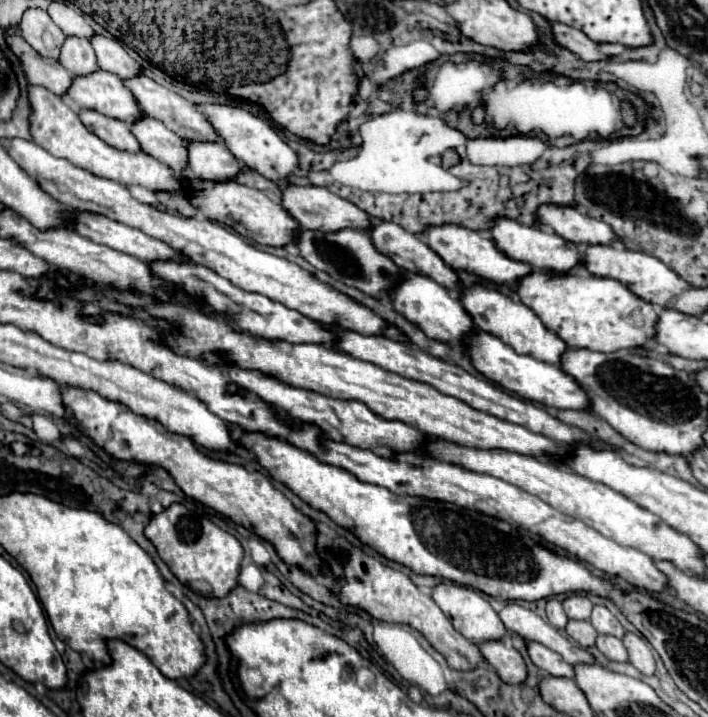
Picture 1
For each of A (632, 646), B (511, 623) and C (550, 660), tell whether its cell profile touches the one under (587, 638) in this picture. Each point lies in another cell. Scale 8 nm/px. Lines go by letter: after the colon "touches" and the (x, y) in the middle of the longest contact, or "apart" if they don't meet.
A: apart
B: touches (575, 642)
C: apart

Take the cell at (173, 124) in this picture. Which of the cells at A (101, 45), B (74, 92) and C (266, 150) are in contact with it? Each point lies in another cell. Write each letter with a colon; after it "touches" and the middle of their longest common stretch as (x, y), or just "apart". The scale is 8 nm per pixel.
A: touches (132, 76)
B: touches (132, 96)
C: touches (207, 120)

